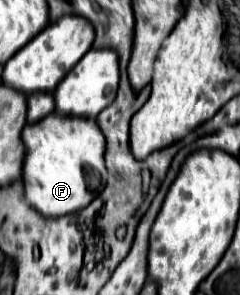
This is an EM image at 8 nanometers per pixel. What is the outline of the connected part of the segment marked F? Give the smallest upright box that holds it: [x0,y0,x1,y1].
[22,113,108,217]

